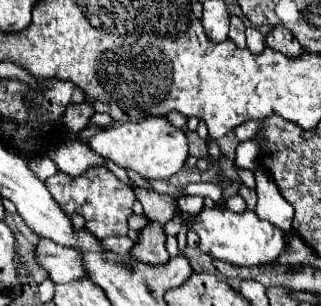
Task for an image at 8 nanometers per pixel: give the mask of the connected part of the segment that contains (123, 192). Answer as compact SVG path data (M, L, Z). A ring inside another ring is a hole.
M93 166L87 172L83 172L81 176L73 178L67 176L63 172L51 176L45 180L47 190L51 192L53 198L57 198L59 206L67 212L81 212L85 216L85 226L97 236L111 236L111 234L127 234L127 218L133 214L131 204L135 202L133 190L121 182L113 172L109 172L103 166Z

